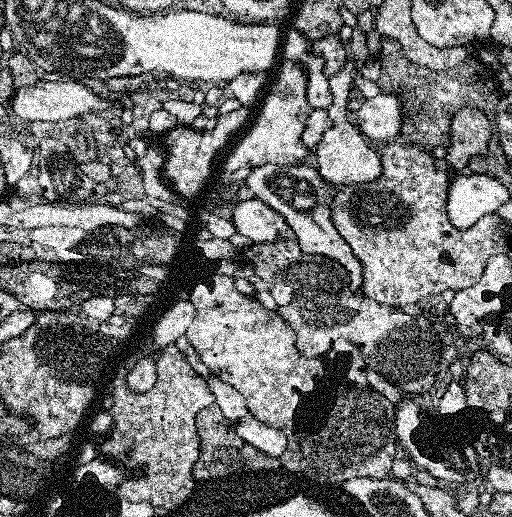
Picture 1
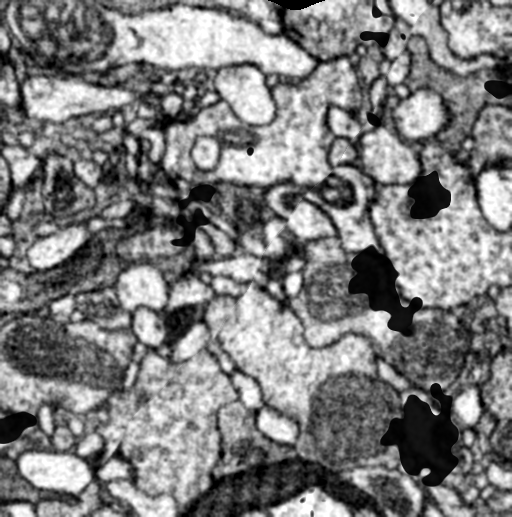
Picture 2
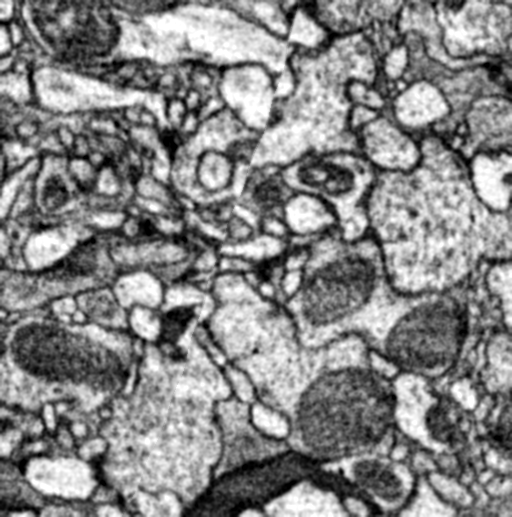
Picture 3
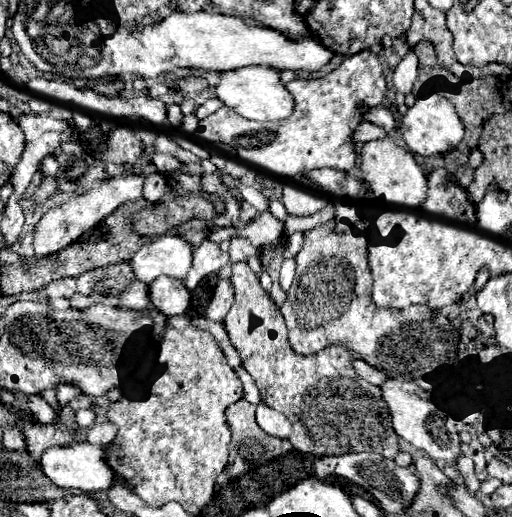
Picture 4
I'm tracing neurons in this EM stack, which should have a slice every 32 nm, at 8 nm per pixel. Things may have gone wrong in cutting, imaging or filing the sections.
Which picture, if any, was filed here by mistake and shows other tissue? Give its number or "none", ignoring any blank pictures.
none

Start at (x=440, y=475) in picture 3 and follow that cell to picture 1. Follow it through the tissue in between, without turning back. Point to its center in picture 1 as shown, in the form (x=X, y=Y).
(x=443, y=507)

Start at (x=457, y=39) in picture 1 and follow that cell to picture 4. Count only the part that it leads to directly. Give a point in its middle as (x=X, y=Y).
(x=484, y=30)

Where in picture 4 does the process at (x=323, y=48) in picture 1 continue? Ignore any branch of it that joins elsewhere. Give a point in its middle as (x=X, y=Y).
(x=314, y=137)

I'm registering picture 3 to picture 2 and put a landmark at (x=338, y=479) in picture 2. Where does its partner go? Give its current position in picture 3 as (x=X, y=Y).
(x=326, y=471)

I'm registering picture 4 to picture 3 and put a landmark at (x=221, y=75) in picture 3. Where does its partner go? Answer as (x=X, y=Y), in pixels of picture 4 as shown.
(x=217, y=80)

